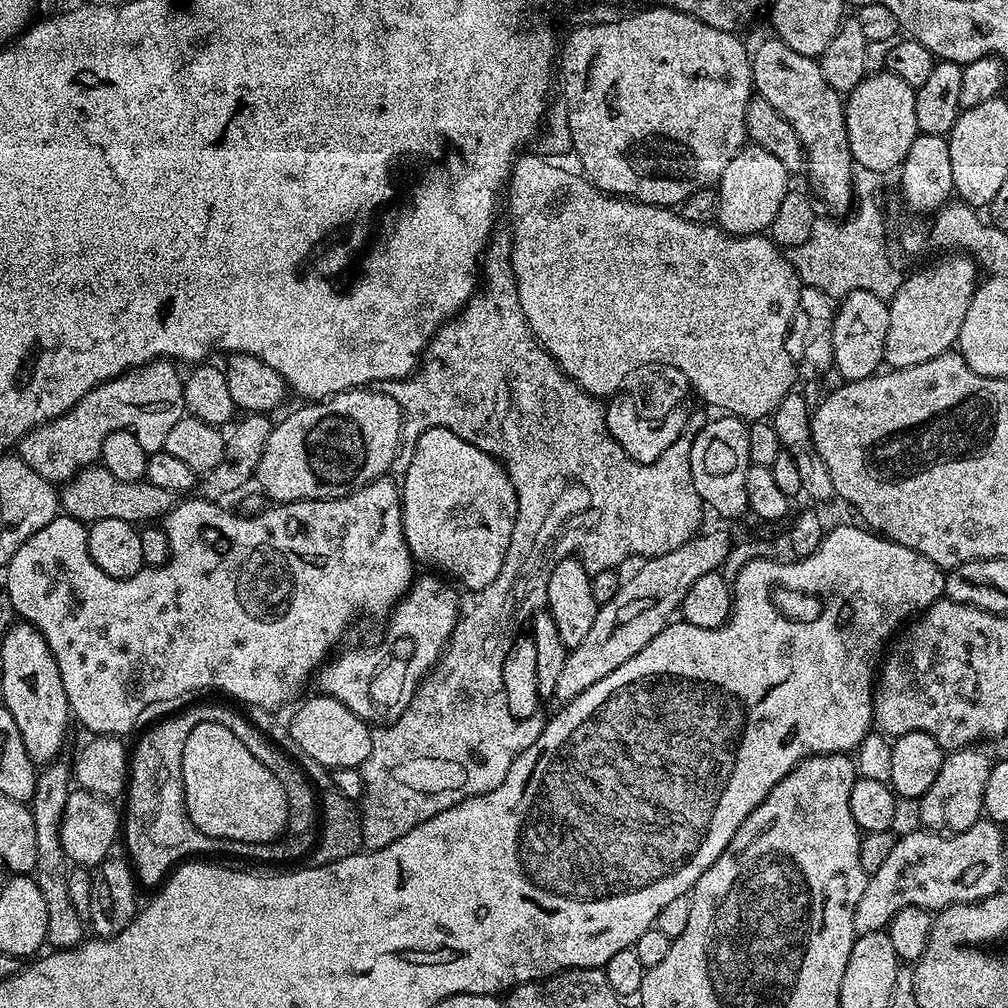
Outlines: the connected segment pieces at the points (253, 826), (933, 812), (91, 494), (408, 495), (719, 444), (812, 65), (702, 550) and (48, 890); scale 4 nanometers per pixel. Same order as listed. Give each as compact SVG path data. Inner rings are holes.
M202 722L190 730L190 738L186 738L186 746L182 754L182 778L180 783L185 790L185 808L194 826L211 837L213 841L233 840L236 844L268 844L279 841L285 835L288 826L288 803L286 790L246 746L242 746L242 738L230 734L226 726L218 722Z
M980 746L958 748L945 755L942 770L938 770L938 778L934 778L934 786L930 786L930 790L926 790L926 794L918 801L920 820L924 823L921 825L925 829L951 834L966 830L982 819L982 794L994 763L993 757L988 757L982 749Z
M102 466L83 468L73 480L69 480L67 484L59 489L58 495L63 515L72 516L85 526L102 518L122 518L122 522L130 522L137 526L144 526L149 522L163 521L164 517L167 516L178 503L174 493L170 490L162 490L162 486L154 486L146 478L138 482L122 482L118 478L114 478L114 474L110 474L110 470L106 470Z
M445 428L426 430L411 448L412 457L408 460L404 484L402 480L400 488L400 505L404 541L412 552L413 561L433 564L441 568L436 569L441 573L449 572L444 574L453 581L461 580L468 590L490 586L490 582L498 578L498 570L502 570L516 521L516 491L503 464L495 456L478 450L478 446L458 438L458 434Z
M731 414L717 415L717 420L712 420L697 436L691 437L690 446L690 474L694 490L700 495L703 503L709 509L713 508L720 516L728 520L736 520L743 512L750 508L750 493L748 491L748 469L750 467L750 438L748 437L748 424L738 416Z
M769 38L751 53L752 87L798 134L804 147L806 177L812 183L811 191L824 199L827 210L832 214L847 213L853 207L852 168L854 161L848 145L844 100L841 93L832 89L830 82L822 78L819 63L806 54L790 50L781 40Z
M701 531L692 537L678 550L670 550L670 554L649 556L644 564L628 581L621 583L611 600L605 600L597 607L596 617L586 638L578 647L569 651L566 666L562 666L562 674L558 678L558 686L554 686L554 700L563 706L578 698L582 690L594 686L594 682L602 682L606 674L618 670L622 662L630 662L634 654L638 654L653 640L655 636L668 627L672 616L677 615L683 605L686 594L702 574L723 569L724 559L728 556L728 536L724 532Z
M53 762L37 775L34 798L30 801L32 817L34 818L34 846L36 861L31 870L38 890L42 890L42 899L46 901L46 941L53 949L76 948L86 939L86 920L74 910L74 898L70 898L70 882L68 873L70 861L62 850L60 827L62 814L66 810L66 798L73 791L74 777L71 767L66 763Z

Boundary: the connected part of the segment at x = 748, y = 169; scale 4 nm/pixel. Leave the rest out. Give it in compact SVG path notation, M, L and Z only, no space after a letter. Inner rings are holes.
M745 146L734 158L730 158L730 166L720 176L718 191L720 193L720 207L716 210L716 220L719 227L723 228L731 236L755 236L769 231L774 222L774 214L778 214L778 205L782 198L790 190L790 174L774 154L765 148L755 146Z

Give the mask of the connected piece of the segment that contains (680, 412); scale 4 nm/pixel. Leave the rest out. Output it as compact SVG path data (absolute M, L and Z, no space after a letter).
M654 364L640 369L626 390L617 392L607 401L604 421L618 446L626 450L631 460L639 464L653 464L658 457L673 451L685 435L688 396L690 385L682 370L668 364Z

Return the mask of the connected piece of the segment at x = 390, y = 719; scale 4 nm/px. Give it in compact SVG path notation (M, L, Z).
M417 575L387 617L388 629L380 644L374 645L372 649L348 648L345 652L337 651L319 669L314 680L314 684L320 687L317 689L354 710L354 714L367 720L369 725L394 723L410 706L425 676L440 661L448 646L448 639L456 629L456 619L460 617L461 597L456 596L455 590L451 588L453 585L447 579L436 576Z

